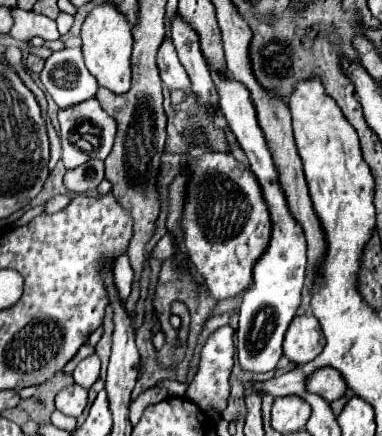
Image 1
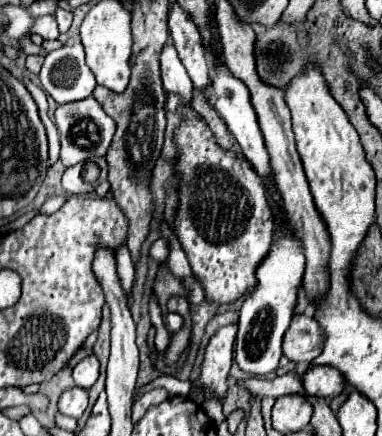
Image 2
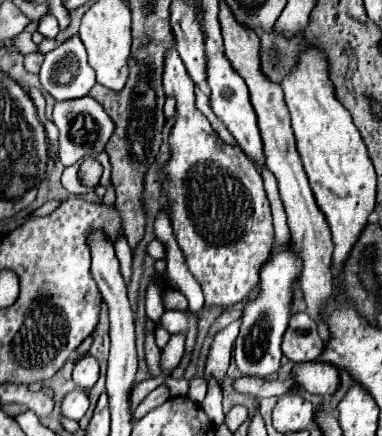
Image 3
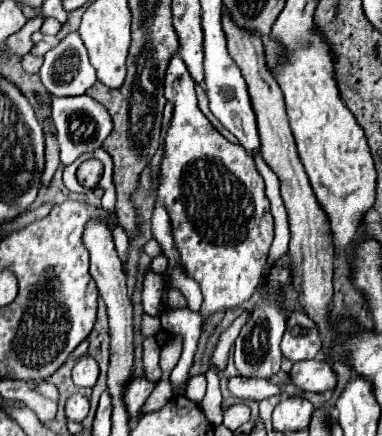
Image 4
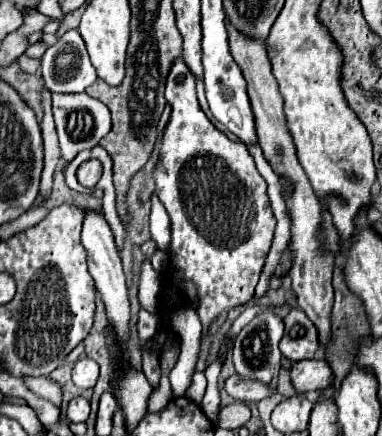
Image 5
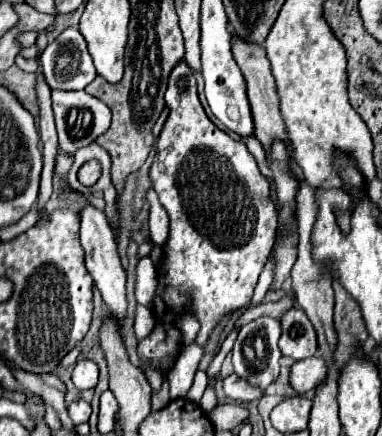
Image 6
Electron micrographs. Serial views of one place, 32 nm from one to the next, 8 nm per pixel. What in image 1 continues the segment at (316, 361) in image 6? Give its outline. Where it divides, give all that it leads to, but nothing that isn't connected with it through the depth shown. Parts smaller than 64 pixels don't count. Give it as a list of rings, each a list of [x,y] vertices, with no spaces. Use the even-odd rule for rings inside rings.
[[[318,368],[308,376],[306,390],[322,396],[328,402],[332,402],[344,394],[346,382],[340,376],[340,372],[336,372],[334,368]]]

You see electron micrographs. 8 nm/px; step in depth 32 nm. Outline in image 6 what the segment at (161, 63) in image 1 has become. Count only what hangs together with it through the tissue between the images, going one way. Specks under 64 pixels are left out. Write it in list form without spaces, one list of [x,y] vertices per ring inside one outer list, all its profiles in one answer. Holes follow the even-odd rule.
[[[184,60],[170,74],[166,106],[170,114],[156,140],[156,156],[150,166],[150,180],[160,204],[170,216],[170,234],[162,248],[164,258],[158,266],[158,288],[154,294],[152,310],[156,326],[136,346],[140,368],[154,368],[160,372],[170,370],[184,348],[184,334],[178,328],[178,320],[182,316],[194,316],[200,322],[196,344],[204,346],[224,316],[250,304],[258,276],[270,258],[278,228],[276,208],[270,198],[270,184],[260,174],[256,158],[248,152],[244,142],[232,140],[206,116],[198,100],[196,78]]]

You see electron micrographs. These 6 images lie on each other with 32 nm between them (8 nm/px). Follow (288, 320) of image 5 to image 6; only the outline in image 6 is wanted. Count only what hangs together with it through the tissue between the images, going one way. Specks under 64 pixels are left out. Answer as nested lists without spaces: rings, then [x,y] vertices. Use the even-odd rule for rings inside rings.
[[[290,308],[280,318],[282,336],[280,336],[280,350],[284,356],[292,360],[304,360],[316,354],[316,332],[310,324],[308,316],[300,308]]]

